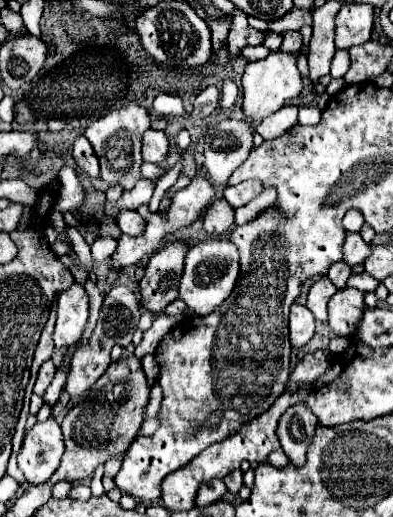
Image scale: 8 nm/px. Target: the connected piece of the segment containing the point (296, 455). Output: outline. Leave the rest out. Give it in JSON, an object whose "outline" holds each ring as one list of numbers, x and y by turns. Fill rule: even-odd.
{"outline":[[294,405,278,421,280,445,294,467,302,467,306,461,306,451,314,439,314,429,318,419,304,405]]}

